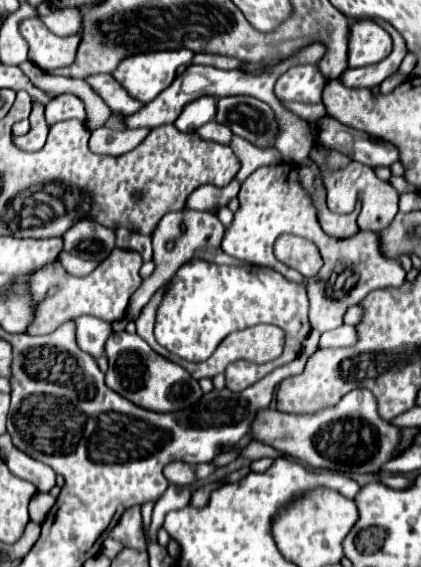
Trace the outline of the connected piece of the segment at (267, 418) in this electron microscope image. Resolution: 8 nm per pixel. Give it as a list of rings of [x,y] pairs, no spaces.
[[[367,389],[349,391],[335,407],[327,407],[309,415],[291,415],[273,409],[259,411],[251,425],[253,437],[269,443],[287,457],[299,459],[311,469],[329,469],[337,473],[369,473],[383,469],[403,435],[403,427],[385,421],[377,411],[377,399]]]

